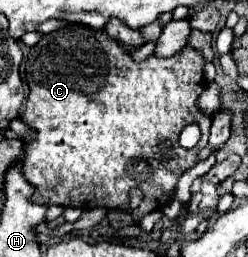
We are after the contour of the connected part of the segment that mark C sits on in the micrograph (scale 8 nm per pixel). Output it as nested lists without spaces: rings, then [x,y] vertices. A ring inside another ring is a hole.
[[[72,25],[72,27],[64,27],[64,29],[58,29],[58,31],[52,31],[48,35],[42,37],[42,41],[38,45],[34,45],[24,61],[24,67],[26,67],[26,81],[28,81],[28,87],[30,87],[30,95],[28,95],[28,101],[26,101],[26,109],[22,111],[22,119],[36,131],[34,137],[30,141],[26,141],[26,155],[24,155],[24,175],[26,179],[36,185],[36,203],[40,205],[62,205],[62,207],[78,207],[78,209],[94,209],[94,207],[104,207],[104,209],[124,209],[124,211],[130,211],[128,207],[128,191],[132,187],[140,187],[142,193],[144,193],[144,199],[140,203],[138,209],[132,209],[132,217],[134,221],[140,221],[146,213],[150,211],[158,211],[158,209],[164,209],[172,197],[174,197],[174,189],[176,189],[176,181],[178,177],[192,165],[196,163],[196,155],[200,149],[206,147],[208,143],[208,135],[210,135],[210,125],[212,125],[212,119],[208,115],[202,115],[198,113],[198,107],[196,107],[196,99],[198,95],[202,93],[202,89],[206,87],[206,81],[204,81],[204,75],[202,75],[202,65],[204,65],[204,59],[198,51],[194,51],[192,47],[184,47],[180,53],[168,57],[168,59],[158,59],[158,57],[148,57],[140,63],[132,61],[130,55],[114,41],[110,39],[104,31],[92,31],[92,29],[86,29],[82,25]],[[190,123],[198,123],[200,129],[202,129],[202,137],[198,141],[198,145],[194,149],[184,149],[180,143],[178,143],[178,137],[182,133],[182,129]]]

